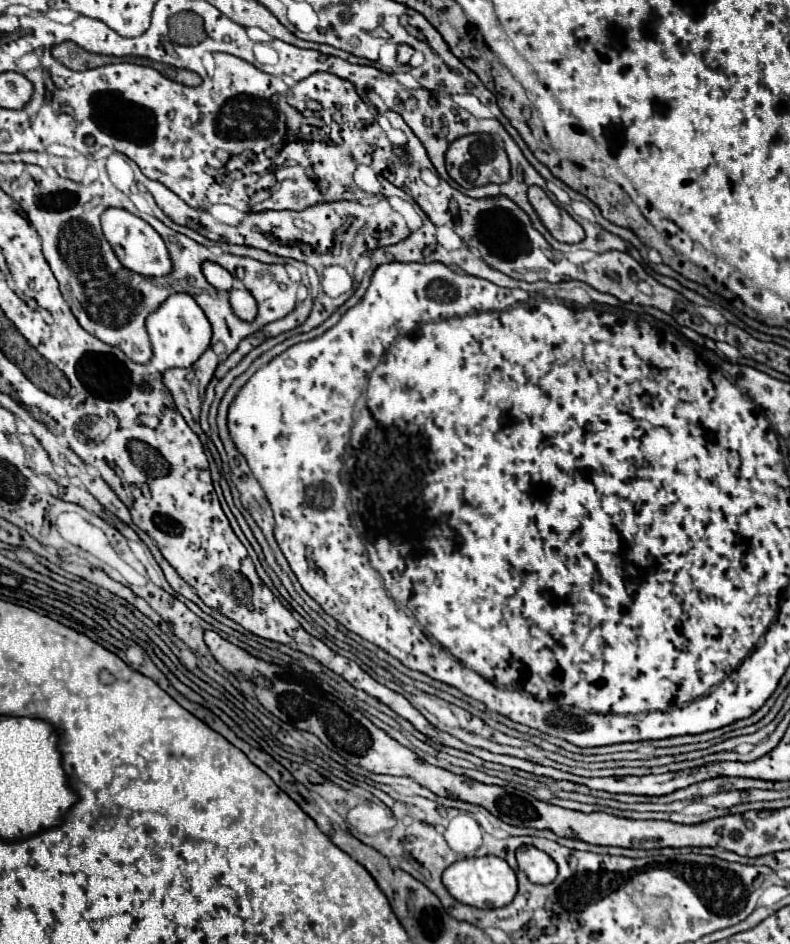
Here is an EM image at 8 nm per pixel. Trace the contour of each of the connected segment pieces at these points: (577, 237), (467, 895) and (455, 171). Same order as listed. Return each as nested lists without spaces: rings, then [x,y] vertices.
[[[531,186],[529,188],[529,202],[533,204],[533,208],[537,210],[541,222],[553,234],[555,240],[567,242],[567,244],[577,244],[577,242],[581,242],[585,238],[585,232],[583,232],[581,224],[575,222],[565,208],[557,206],[547,196],[547,192],[543,188]]]
[[[473,856],[473,858],[463,858],[451,864],[443,872],[443,884],[455,900],[475,908],[487,908],[487,906],[501,908],[509,904],[517,894],[515,872],[503,858],[497,858],[497,856],[481,856],[481,858]]]
[[[469,134],[469,136],[457,138],[447,150],[447,172],[463,188],[485,186],[489,182],[503,184],[509,180],[509,170],[511,170],[511,166],[509,166],[509,158],[503,148],[503,142],[501,142],[501,138],[495,136],[495,152],[493,152],[491,134]]]

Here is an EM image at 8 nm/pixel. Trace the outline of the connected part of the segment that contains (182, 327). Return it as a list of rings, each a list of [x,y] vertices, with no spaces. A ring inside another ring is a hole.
[[[175,292],[161,302],[159,308],[147,316],[145,328],[151,338],[151,346],[183,346],[183,364],[193,364],[211,342],[211,324],[205,312],[189,294],[183,292]],[[155,328],[159,328],[159,332]]]

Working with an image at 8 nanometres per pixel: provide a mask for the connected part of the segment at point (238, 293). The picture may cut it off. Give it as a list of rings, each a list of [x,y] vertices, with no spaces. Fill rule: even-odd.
[[[245,288],[241,290],[231,290],[229,292],[229,302],[231,302],[231,308],[235,312],[237,318],[245,320],[245,322],[251,322],[255,320],[255,314],[257,314],[257,302],[253,298],[253,294]]]

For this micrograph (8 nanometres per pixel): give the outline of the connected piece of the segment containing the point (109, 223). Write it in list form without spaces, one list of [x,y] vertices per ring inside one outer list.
[[[107,208],[101,214],[101,228],[103,236],[107,238],[113,252],[117,254],[119,262],[129,268],[131,272],[137,272],[141,276],[165,276],[171,274],[171,262],[155,262],[155,242],[163,242],[163,238],[139,216],[123,210],[123,208]]]

